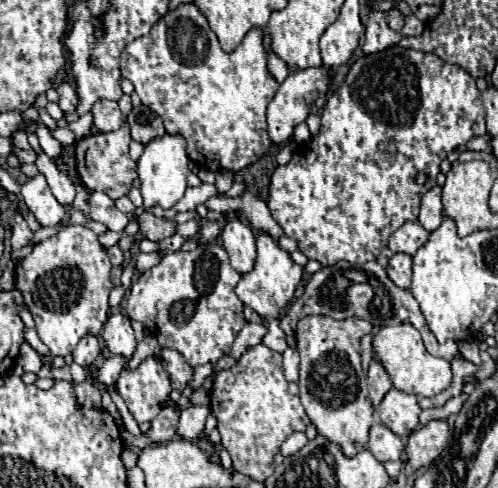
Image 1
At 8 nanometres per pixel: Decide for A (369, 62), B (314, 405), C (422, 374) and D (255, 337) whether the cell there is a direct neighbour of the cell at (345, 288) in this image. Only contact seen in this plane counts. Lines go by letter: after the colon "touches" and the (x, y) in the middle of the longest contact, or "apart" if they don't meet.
A: touches (349, 262)
B: touches (342, 318)
C: touches (421, 338)
D: apart

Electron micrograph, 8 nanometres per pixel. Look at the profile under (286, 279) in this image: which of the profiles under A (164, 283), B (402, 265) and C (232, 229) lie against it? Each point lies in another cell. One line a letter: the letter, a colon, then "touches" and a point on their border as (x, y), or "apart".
A: touches (235, 291)
B: apart
C: touches (255, 257)

